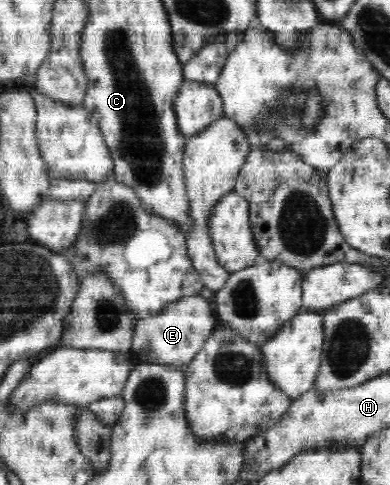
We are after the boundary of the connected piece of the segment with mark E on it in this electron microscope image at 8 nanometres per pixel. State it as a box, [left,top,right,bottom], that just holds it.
[131,294,216,367]

